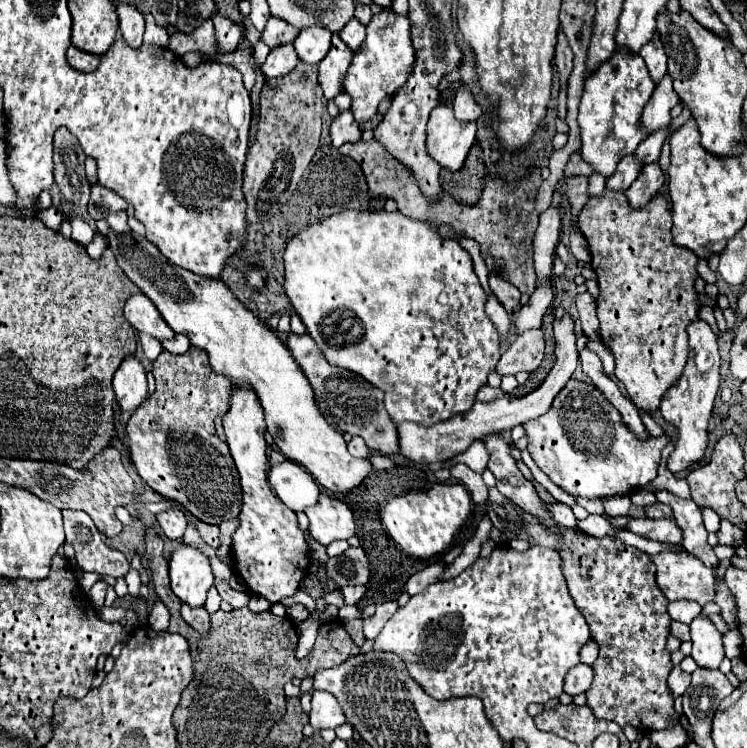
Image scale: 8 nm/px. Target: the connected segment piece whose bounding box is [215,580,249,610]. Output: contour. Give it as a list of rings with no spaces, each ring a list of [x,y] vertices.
[[[215,582],[215,586],[217,586],[217,590],[219,590],[219,594],[221,594],[221,598],[225,600],[225,602],[229,602],[235,610],[239,610],[239,608],[245,608],[247,606],[247,602],[249,602],[249,596],[245,594],[245,592],[239,592],[239,590],[233,590],[229,584],[225,584],[225,582]]]

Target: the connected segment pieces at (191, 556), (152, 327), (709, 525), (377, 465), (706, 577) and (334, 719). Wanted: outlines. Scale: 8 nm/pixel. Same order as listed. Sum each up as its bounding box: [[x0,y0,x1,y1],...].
[[169,544,215,606],[125,292,175,340],[703,508,719,532],[367,454,395,470],[651,552,715,606],[311,690,345,730]]

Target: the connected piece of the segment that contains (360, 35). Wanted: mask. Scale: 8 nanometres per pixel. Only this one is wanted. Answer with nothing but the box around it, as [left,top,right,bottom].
[339,18,365,50]

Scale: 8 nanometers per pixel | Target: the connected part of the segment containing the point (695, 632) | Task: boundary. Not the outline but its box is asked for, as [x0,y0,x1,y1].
[689,612,725,668]

